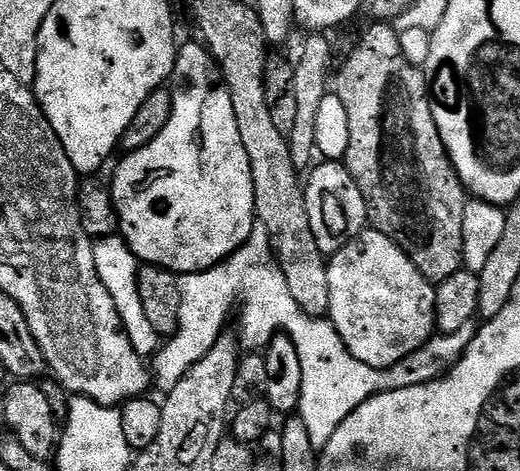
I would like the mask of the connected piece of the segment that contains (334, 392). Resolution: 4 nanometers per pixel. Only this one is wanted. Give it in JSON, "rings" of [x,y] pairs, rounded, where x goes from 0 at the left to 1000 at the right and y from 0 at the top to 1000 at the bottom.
{"rings":[[[908,679],[871,707],[840,705],[804,745],[781,754],[758,779],[721,783],[704,779],[658,728],[650,703],[637,690],[625,688],[623,699],[623,803],[615,809],[615,851],[606,851],[598,839],[587,841],[577,854],[573,883],[588,898],[588,915],[596,915],[596,941],[612,958],[619,958],[642,932],[642,915],[658,907],[658,898],[690,860],[704,856],[719,837],[742,830],[765,830],[773,822],[804,822],[812,813],[838,809],[858,798],[888,762],[888,754],[904,737],[904,728],[919,711],[925,684]]]}

